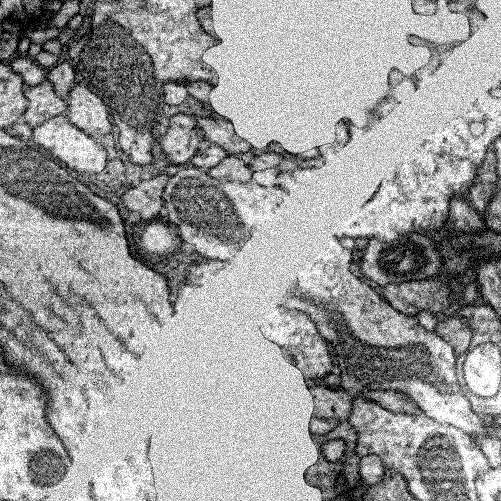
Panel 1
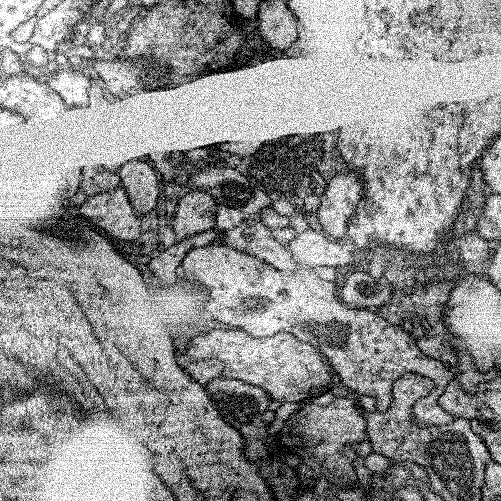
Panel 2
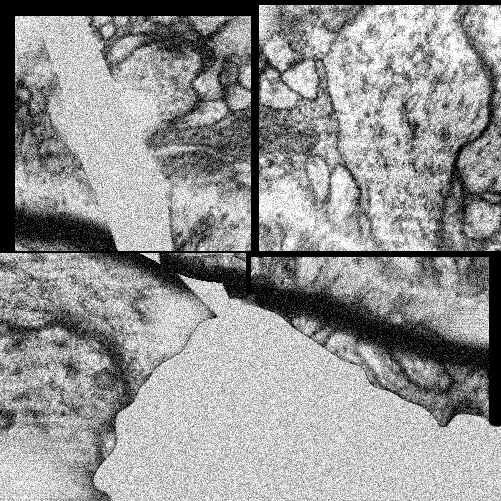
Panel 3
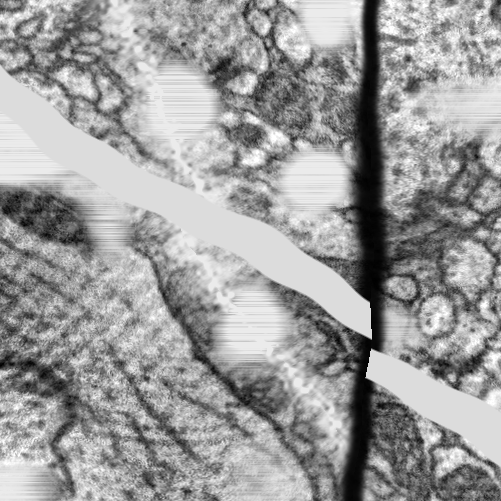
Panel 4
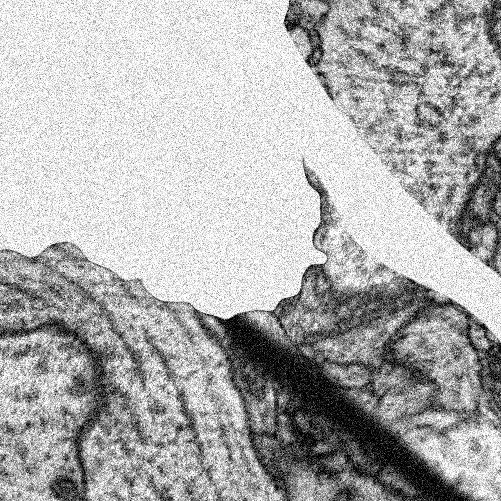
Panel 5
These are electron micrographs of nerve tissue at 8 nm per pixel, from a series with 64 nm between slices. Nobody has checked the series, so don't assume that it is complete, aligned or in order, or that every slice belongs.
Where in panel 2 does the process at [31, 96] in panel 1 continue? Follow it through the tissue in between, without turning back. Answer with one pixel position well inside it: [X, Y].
[94, 180]

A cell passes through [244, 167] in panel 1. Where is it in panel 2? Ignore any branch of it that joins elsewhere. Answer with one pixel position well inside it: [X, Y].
[254, 238]

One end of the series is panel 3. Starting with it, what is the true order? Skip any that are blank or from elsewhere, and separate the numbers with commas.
3, 5, 2, 4, 1

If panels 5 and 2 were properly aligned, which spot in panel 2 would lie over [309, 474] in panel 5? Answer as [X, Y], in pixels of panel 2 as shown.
[303, 483]

